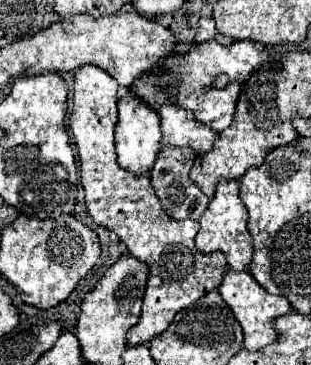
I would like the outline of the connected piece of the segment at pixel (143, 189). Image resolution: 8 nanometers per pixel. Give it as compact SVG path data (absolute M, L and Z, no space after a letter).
M84 65L82 68L78 68L74 74L74 112L70 114L70 130L72 130L72 136L78 146L78 154L80 154L80 168L82 168L80 180L86 190L88 214L92 216L92 220L96 224L100 224L108 230L114 230L114 234L120 238L120 242L128 248L130 256L142 260L150 268L140 322L132 330L128 330L128 344L140 346L140 344L148 344L154 336L162 334L182 308L190 306L198 298L206 296L210 290L218 288L222 284L228 264L222 254L202 254L196 250L196 246L194 246L194 236L198 234L196 220L174 220L174 218L166 216L166 210L162 208L162 204L154 192L154 186L150 182L150 174L148 176L132 176L132 172L120 168L120 164L116 162L116 152L114 152L114 126L118 120L116 90L118 90L116 80L102 68L96 68L94 65Z

